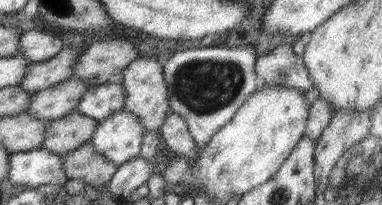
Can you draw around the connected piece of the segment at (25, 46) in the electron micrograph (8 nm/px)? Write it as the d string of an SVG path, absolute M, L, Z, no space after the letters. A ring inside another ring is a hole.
M42 29L22 31L18 41L18 55L30 63L49 60L63 50L63 41L58 36L46 34Z

